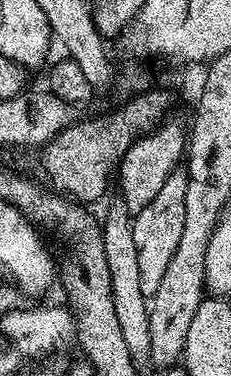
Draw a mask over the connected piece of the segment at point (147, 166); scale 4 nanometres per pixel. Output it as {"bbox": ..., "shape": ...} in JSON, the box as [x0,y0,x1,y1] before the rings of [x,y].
{"bbox":[118,122,186,213],"shape":[[[161,122],[152,128],[147,135],[142,135],[132,141],[132,145],[118,164],[118,181],[120,177],[119,198],[124,208],[130,213],[146,209],[159,190],[166,183],[173,171],[181,166],[186,155],[186,127],[180,123]]]}

